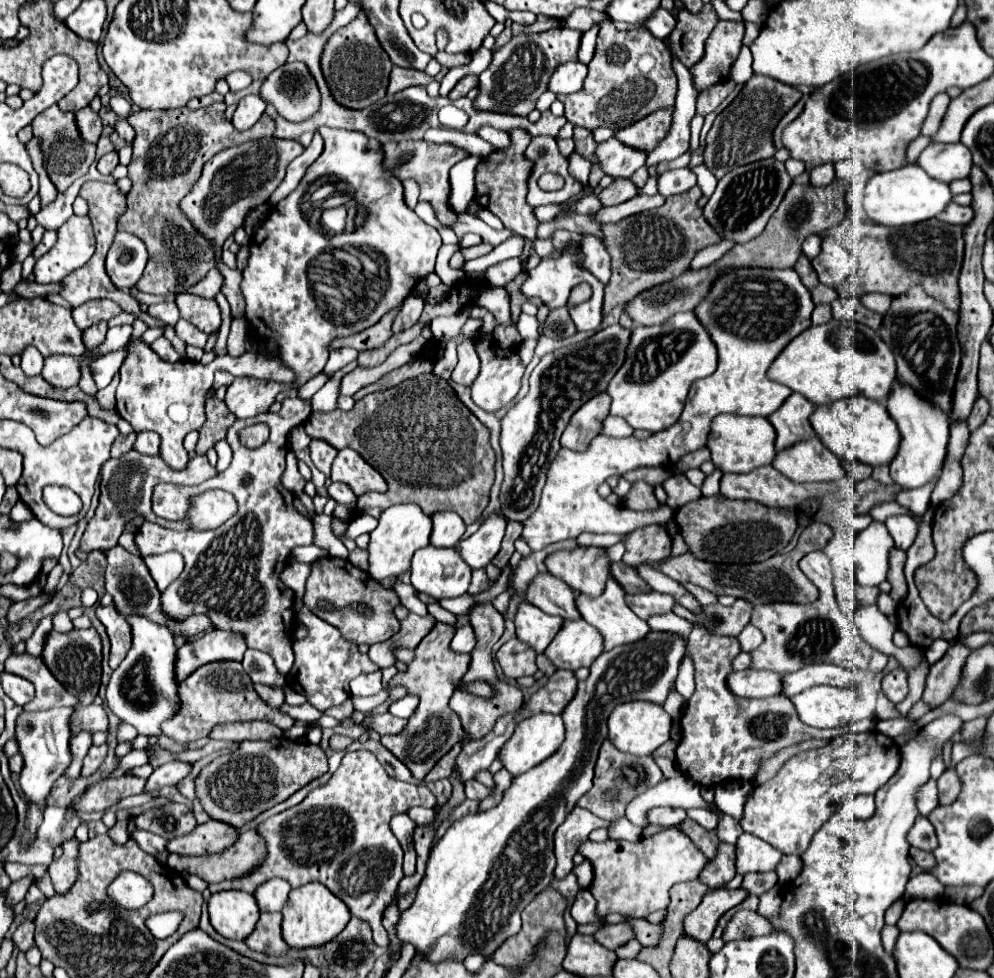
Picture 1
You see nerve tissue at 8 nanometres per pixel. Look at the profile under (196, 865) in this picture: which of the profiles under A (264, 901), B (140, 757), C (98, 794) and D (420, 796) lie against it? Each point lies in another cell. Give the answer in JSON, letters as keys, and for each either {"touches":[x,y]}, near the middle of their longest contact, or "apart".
{"A":"apart","B":"apart","C":"apart","D":{"touches":[253,868]}}

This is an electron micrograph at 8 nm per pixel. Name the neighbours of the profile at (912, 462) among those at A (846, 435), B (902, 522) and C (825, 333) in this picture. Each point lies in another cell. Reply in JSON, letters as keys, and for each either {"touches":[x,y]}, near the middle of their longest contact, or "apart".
{"A":{"touches":[897,429]},"B":"apart","C":{"touches":[890,391]}}

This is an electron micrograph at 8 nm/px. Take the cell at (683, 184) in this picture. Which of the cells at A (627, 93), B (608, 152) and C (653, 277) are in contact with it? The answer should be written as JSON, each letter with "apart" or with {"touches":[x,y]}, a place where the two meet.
{"A":"apart","B":"apart","C":{"touches":[681,193]}}

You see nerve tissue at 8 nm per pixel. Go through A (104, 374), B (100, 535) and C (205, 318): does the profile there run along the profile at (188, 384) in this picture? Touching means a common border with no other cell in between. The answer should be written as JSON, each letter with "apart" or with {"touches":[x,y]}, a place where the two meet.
{"A":{"touches":[124,358]},"B":{"touches":[171,466]},"C":"apart"}

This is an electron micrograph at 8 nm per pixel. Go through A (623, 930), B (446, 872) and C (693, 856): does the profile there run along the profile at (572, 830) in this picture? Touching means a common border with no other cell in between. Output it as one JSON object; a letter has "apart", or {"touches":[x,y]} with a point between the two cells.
{"A":"apart","B":{"touches":[554,841]},"C":{"touches":[581,843]}}

